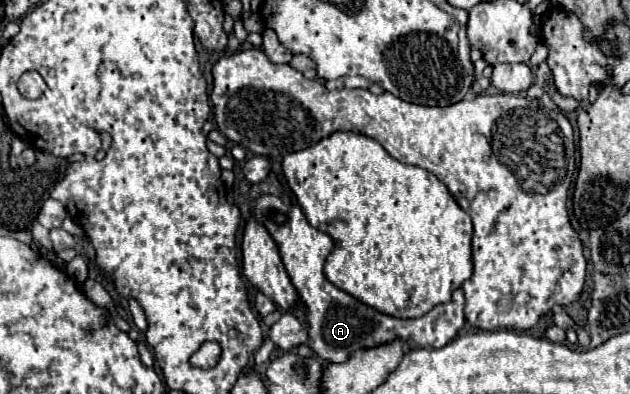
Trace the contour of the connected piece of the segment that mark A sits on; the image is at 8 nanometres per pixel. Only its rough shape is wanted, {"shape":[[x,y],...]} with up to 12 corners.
{"shape":[[261,195],[327,365],[393,341],[437,349],[465,325],[465,297],[423,317],[385,315],[327,281],[333,239],[297,205]]}

